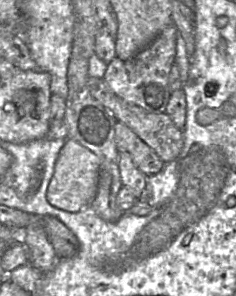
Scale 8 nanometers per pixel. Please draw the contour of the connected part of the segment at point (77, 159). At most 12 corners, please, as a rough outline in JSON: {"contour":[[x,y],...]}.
{"contour":[[67,138],[48,202],[77,213],[97,193],[99,159]]}

